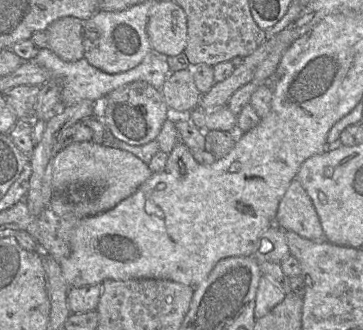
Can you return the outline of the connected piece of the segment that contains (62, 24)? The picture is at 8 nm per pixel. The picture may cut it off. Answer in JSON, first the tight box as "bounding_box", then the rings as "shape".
{"bounding_box":[45,16,84,62],"shape":[[[68,16],[51,23],[45,30],[48,48],[66,62],[75,62],[84,58],[84,22]]]}

